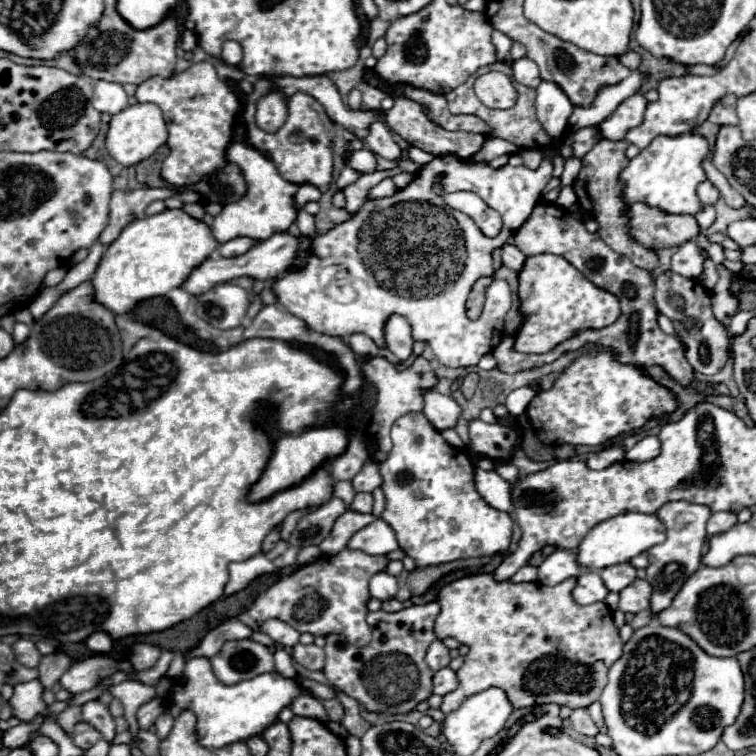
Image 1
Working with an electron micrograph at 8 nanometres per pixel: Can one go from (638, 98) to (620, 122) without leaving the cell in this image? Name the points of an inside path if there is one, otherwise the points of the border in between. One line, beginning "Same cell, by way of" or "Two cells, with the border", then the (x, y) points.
Same cell, by way of (633, 122)

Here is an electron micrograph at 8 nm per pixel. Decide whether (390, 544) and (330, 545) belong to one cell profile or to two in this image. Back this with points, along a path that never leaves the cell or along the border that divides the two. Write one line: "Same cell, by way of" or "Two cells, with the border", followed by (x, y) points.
Two cells, with the border (347, 546), (350, 539), (360, 529), (373, 523), (375, 518)

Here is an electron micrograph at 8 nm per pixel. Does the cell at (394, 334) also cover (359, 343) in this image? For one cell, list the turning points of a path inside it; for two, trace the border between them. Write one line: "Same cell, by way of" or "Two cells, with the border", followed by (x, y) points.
Two cells, with the border (385, 346), (385, 348), (388, 348), (396, 357), (398, 357), (398, 359), (401, 359), (404, 363)

